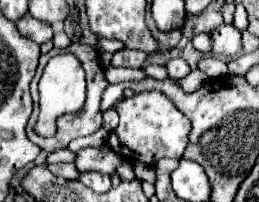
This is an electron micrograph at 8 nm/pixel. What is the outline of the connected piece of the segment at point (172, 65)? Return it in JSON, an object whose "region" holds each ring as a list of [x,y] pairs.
{"region":[[[174,58],[174,60],[168,60],[168,62],[166,62],[166,70],[168,70],[168,76],[170,76],[170,78],[180,80],[180,78],[188,76],[190,66],[188,66],[182,58]]]}

